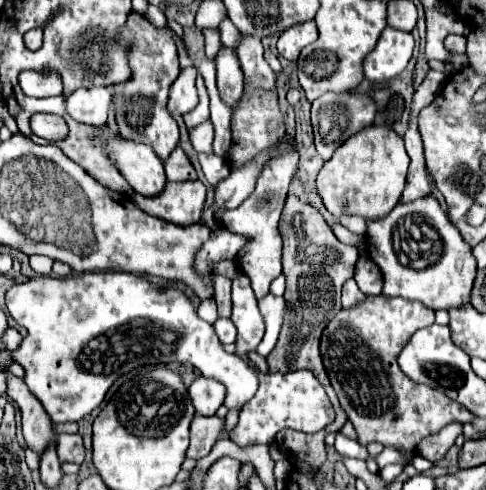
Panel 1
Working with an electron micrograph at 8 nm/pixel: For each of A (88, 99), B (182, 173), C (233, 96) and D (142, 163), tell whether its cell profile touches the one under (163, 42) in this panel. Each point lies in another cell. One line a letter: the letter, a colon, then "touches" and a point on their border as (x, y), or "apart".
A: touches (112, 95)
B: touches (170, 153)
C: apart
D: touches (143, 143)

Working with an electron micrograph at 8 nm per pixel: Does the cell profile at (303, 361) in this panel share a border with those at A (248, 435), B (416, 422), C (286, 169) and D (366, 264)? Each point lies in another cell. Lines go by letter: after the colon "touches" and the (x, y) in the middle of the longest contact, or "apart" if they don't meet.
A: touches (325, 393)
B: touches (325, 368)
C: touches (280, 233)
D: touches (355, 265)

